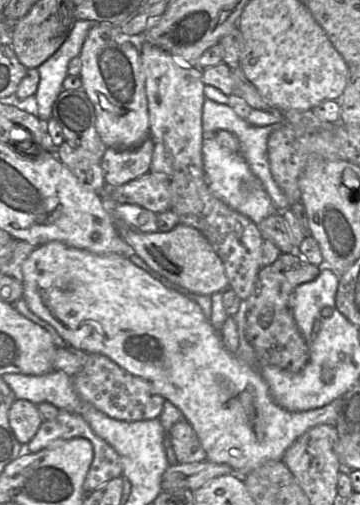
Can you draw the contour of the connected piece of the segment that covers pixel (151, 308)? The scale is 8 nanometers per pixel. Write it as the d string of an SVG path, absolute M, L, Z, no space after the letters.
M50 241L34 248L22 264L22 274L24 282L23 298L29 309L39 318L52 325L69 346L85 351L88 354L99 353L105 355L132 375L147 380L159 395L180 409L184 415L184 419L190 423L196 432L206 452L206 460L209 462L226 464L232 468L233 473L244 477L266 461L283 460L286 450L308 430L322 424L336 425L343 404L343 397L337 398L324 407L308 411L292 412L281 407L272 398L269 386L256 368L257 366L247 365L225 348L220 332L217 332L212 327L198 304L186 296L165 287L146 271L134 265L128 257L115 253L98 255L86 250L70 247L60 241Z

